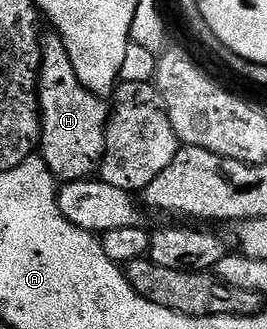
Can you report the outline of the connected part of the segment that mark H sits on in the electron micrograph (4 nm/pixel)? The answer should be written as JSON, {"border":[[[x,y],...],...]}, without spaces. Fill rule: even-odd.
{"border":[[[44,34],[40,38],[40,82],[38,85],[40,101],[40,142],[38,155],[46,162],[57,181],[86,180],[97,175],[104,157],[106,146],[106,126],[108,125],[109,105],[99,96],[95,96],[82,82],[78,82],[78,74],[74,74],[74,66],[70,66],[70,54],[66,54],[66,46],[62,38],[55,34]]]}

